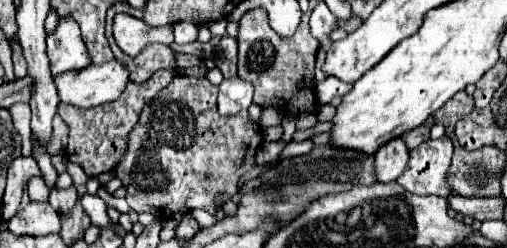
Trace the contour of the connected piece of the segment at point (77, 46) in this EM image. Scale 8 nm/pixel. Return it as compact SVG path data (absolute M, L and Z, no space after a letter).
M59 22L57 30L47 36L47 58L51 78L65 72L79 72L91 64L75 22Z

